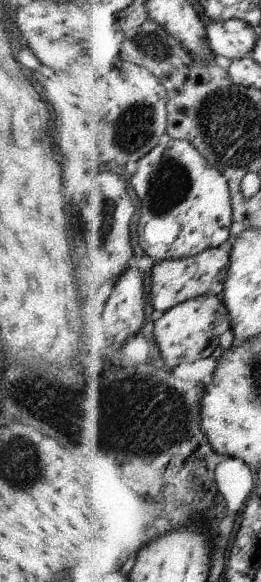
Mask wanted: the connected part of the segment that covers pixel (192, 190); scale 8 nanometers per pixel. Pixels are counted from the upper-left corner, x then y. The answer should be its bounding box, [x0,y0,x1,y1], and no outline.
[130,138,235,262]

